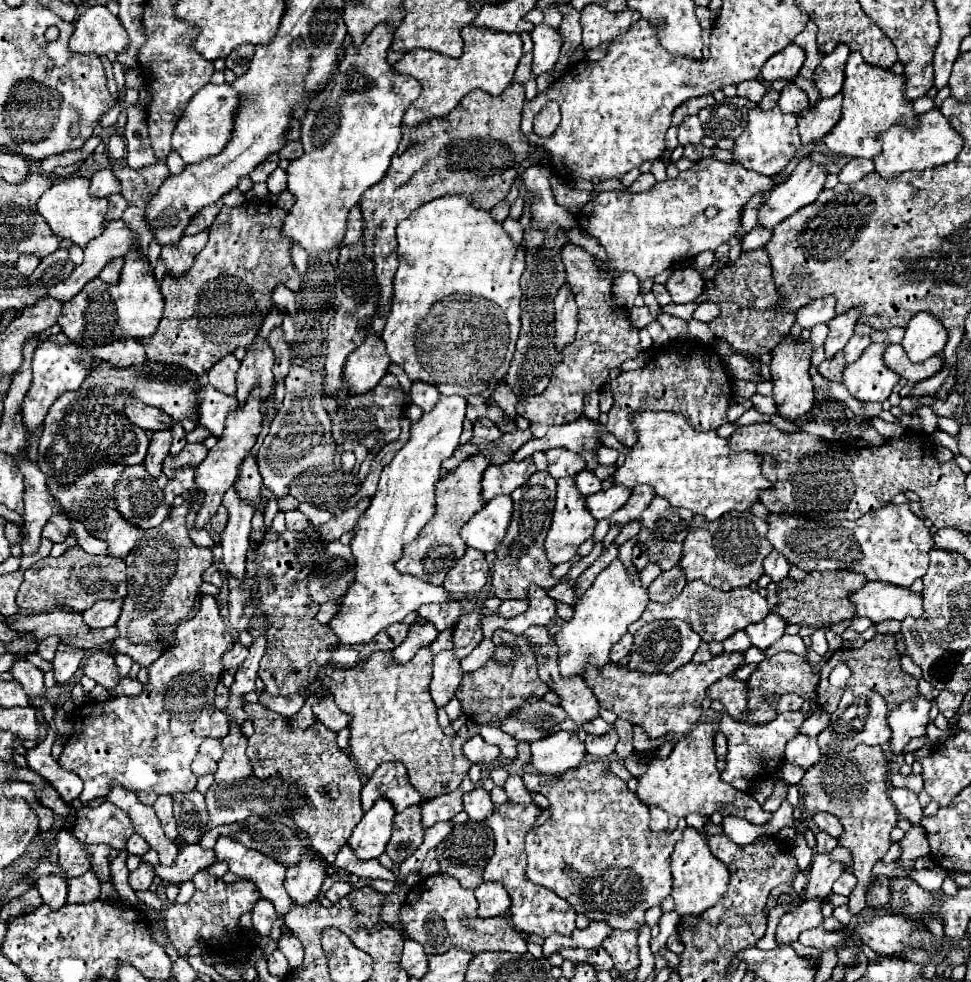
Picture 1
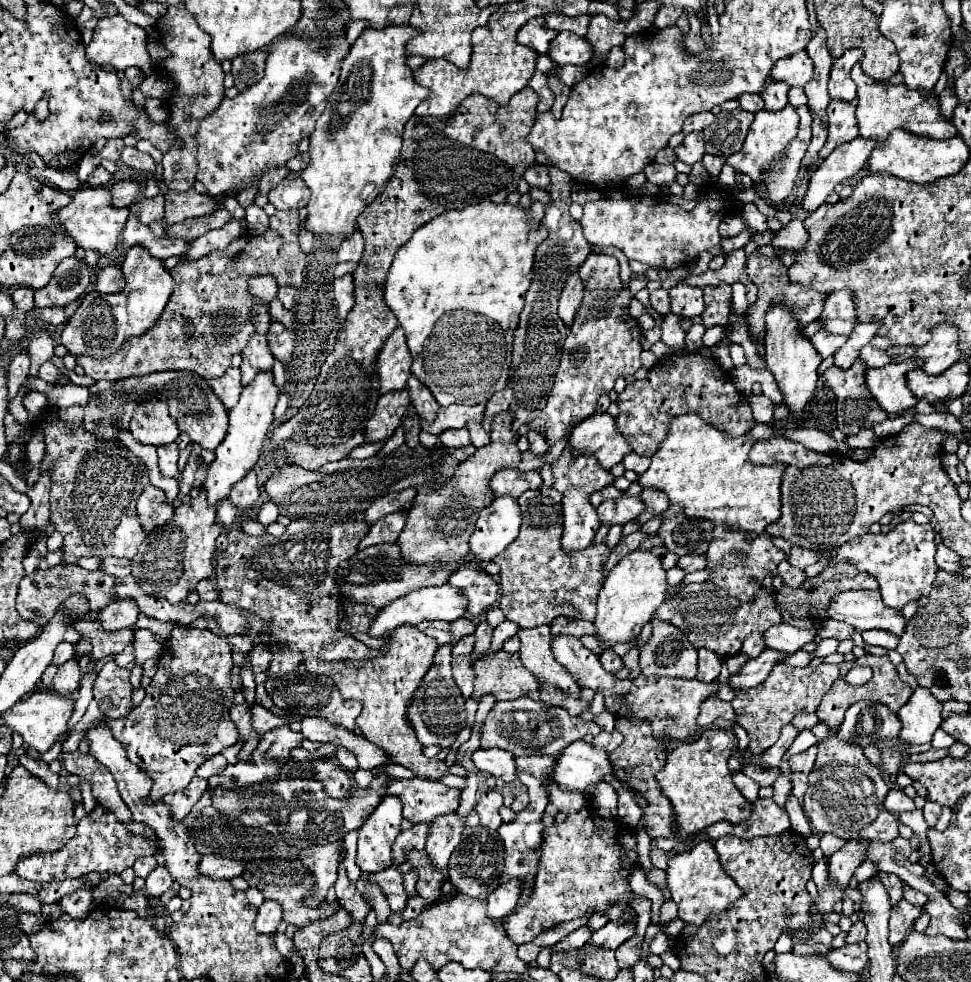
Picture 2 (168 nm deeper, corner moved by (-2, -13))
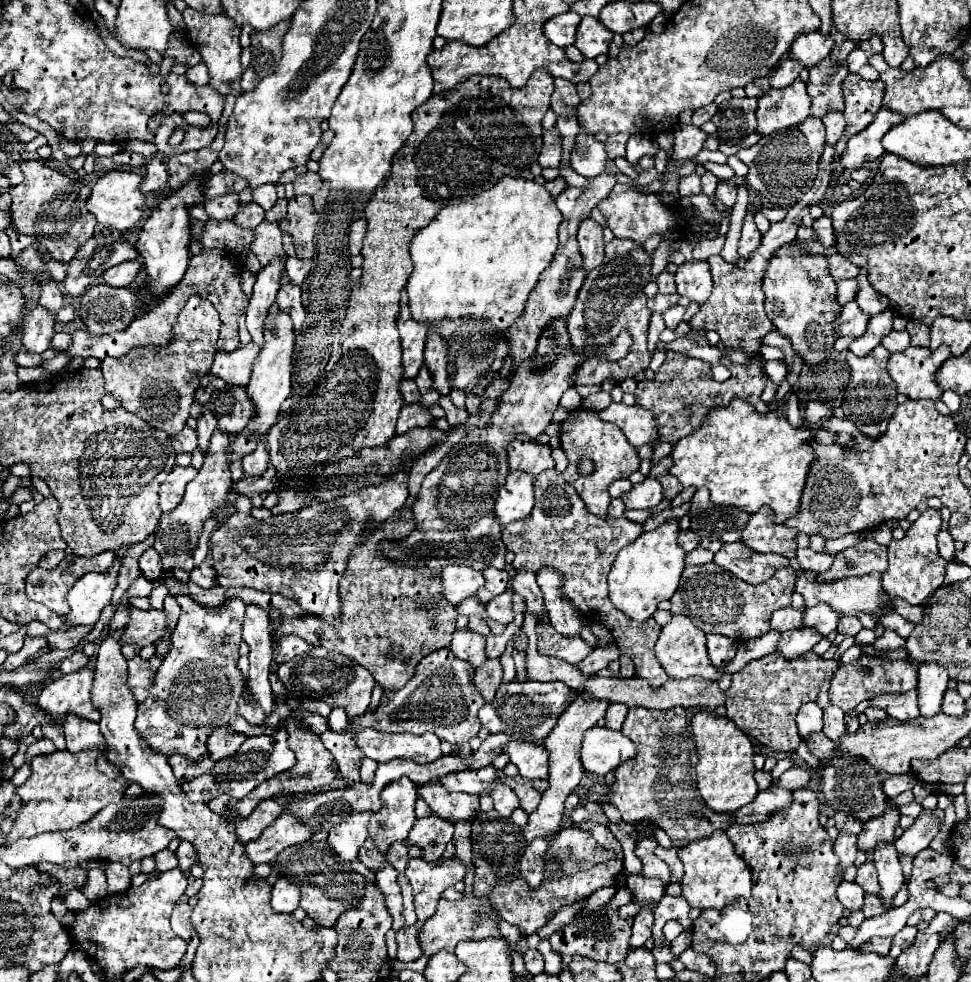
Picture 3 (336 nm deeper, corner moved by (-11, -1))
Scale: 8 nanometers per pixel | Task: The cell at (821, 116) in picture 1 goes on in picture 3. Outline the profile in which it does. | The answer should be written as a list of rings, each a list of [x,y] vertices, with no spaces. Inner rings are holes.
[[[849,75],[843,81],[843,97],[847,127],[841,139],[835,143],[837,157],[843,153],[849,137],[863,131],[873,121],[877,109],[881,109],[879,101],[883,101],[883,81],[865,81],[861,77]]]

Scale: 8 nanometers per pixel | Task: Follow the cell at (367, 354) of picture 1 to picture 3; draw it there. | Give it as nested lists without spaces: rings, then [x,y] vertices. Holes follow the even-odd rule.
[[[407,295],[401,297],[401,313],[397,317],[397,327],[399,327],[399,335],[401,335],[401,347],[403,347],[403,371],[405,371],[403,377],[413,379],[423,365],[427,329],[423,329],[423,325],[415,325],[415,321],[411,321]]]

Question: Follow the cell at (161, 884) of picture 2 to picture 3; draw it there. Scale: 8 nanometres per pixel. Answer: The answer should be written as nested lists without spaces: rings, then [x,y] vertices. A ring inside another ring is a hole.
[[[181,841],[175,855],[179,859],[179,869],[181,871],[187,871],[191,865],[195,865],[195,847],[189,841]]]

